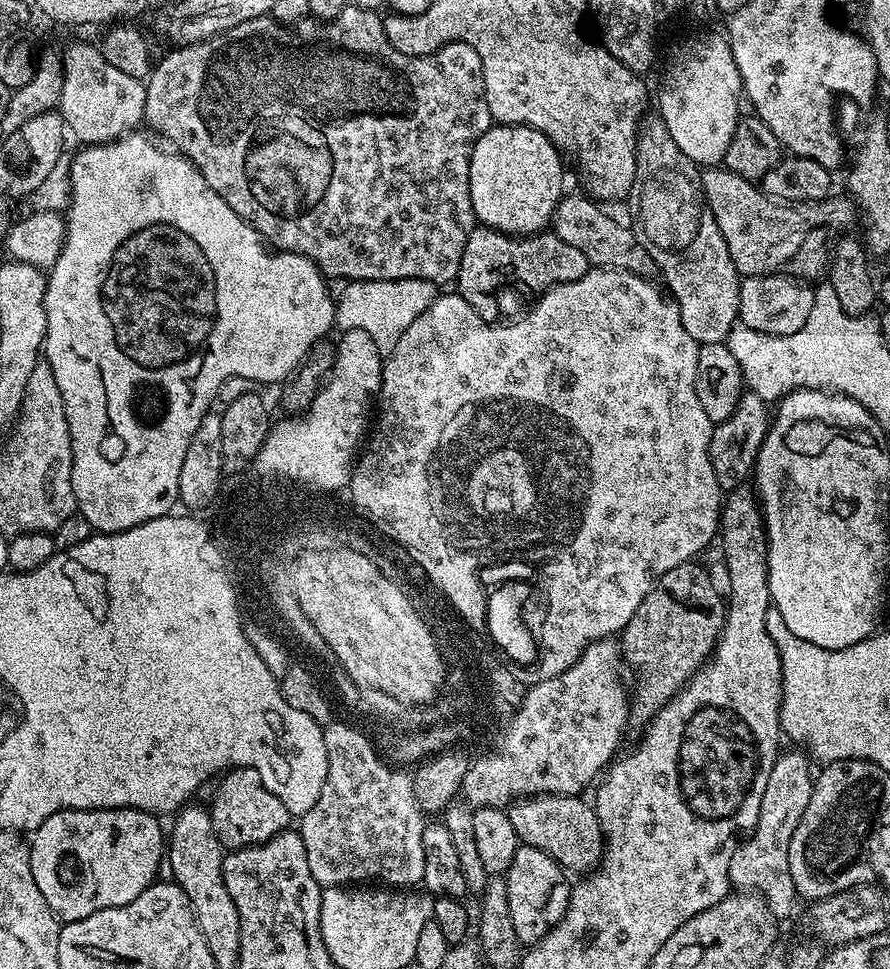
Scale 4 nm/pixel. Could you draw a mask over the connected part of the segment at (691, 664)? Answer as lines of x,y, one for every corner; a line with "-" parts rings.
689,562
666,570
662,578
652,587
650,594
642,598
634,618
624,631
619,633
620,654
625,665
636,671
636,688
630,692
630,712
641,722
647,722
656,711
680,689
688,679
708,661
716,651
716,643
724,629
726,600
712,585
712,576
700,562

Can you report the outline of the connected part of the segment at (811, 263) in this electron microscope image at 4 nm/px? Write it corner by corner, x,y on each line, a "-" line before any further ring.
723,166
703,169
700,181
706,194
706,202
714,214
714,222
718,222
722,238
726,238
726,250
730,250
730,258
741,277
779,274
795,276
805,282
819,281
830,263
830,245
837,238
843,237
847,233
844,231
858,220
855,204
844,194
830,194
825,200
815,200
809,204
790,204
767,196
763,187

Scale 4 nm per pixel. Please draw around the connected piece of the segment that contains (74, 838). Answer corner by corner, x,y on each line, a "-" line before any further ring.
66,808
62,812
50,814
50,818
46,818
42,822
42,826
38,826
36,831
31,833
30,843
28,844
28,857
30,858
30,870
34,874
34,882
38,882
38,890
42,890
42,898
46,898
46,906
50,906
50,910
61,921
81,920
82,918
90,918
90,914
98,914
98,910
106,910
114,906
126,906
126,902
134,902
134,898
138,898
138,894
142,894
142,890
149,888
157,879
156,876
162,872
162,865
166,860
166,832
160,829
160,824
155,815
151,812
143,812
137,808

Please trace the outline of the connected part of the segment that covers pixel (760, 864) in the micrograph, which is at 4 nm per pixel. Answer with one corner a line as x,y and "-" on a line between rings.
787,750
781,751
776,757
774,766
770,770
770,778
766,778
766,791
762,794
762,806
758,810
758,822
754,826
754,830
748,833
746,839
737,848
734,858
730,858
730,870
728,871
728,883
733,889
741,892
757,892
758,895
768,904
768,908
776,918
782,918
782,916
788,916
792,912
792,907
798,903
798,897
796,894
796,887
794,886
794,878
790,878
790,858
788,857
788,851
790,850
790,838
794,838
794,830
798,830
798,822
802,818
802,814
806,814
806,805
810,802
810,794
812,793
812,781
814,779
814,768
810,763
809,757
805,755
803,751
792,750
796,752
787,752

